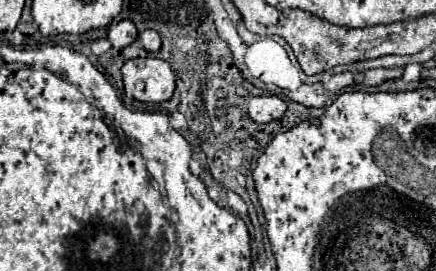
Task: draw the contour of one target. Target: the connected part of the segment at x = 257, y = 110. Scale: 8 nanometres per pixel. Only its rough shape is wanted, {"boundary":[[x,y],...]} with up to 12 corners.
{"boundary":[[256,96],[248,116],[266,124],[282,118],[286,102],[278,96]]}

